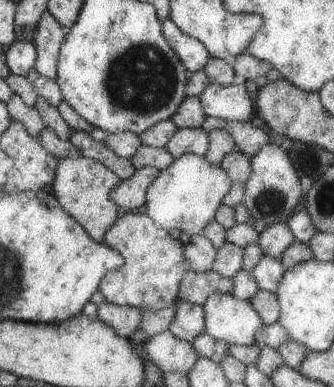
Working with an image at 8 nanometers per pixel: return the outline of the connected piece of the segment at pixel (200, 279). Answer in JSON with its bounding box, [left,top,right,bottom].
[180,270,234,306]

